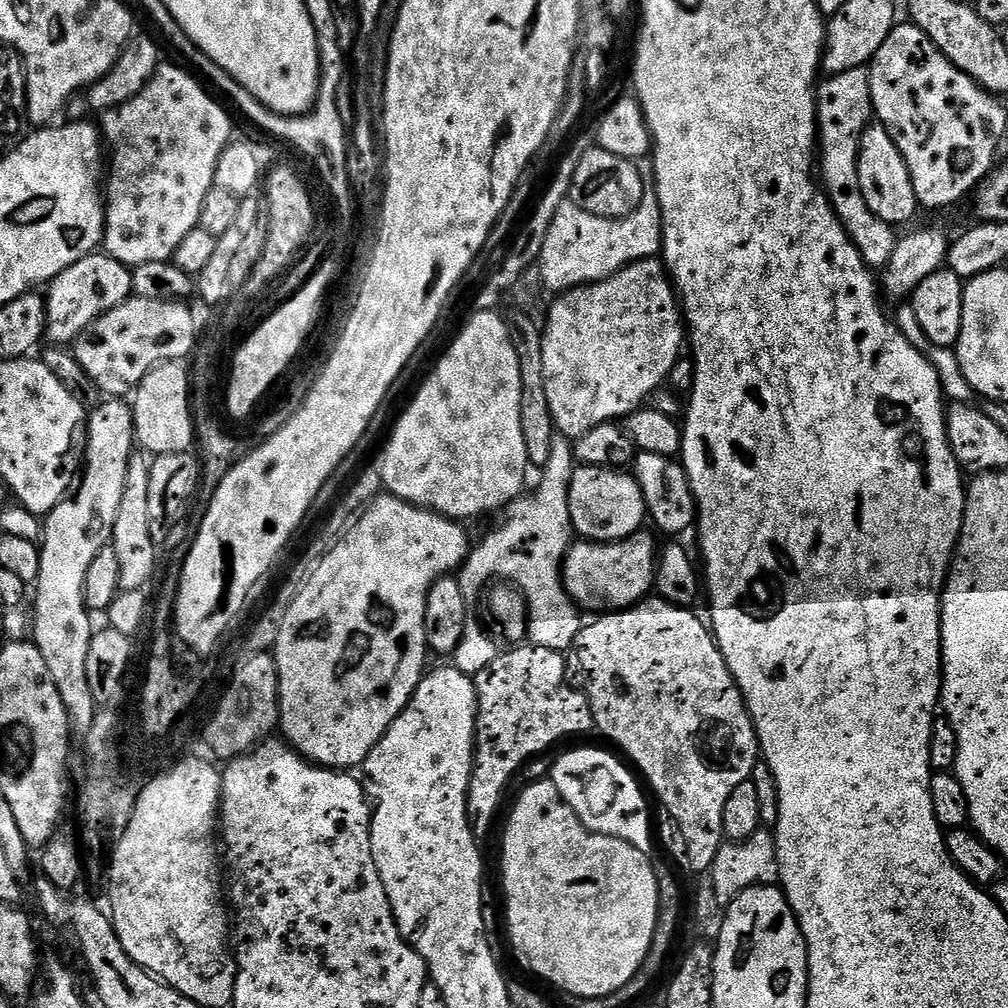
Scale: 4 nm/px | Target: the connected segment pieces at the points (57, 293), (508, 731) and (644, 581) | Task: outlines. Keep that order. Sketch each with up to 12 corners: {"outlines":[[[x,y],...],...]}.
{"outlines":[[[107,254],[46,288],[47,339],[72,346],[133,295],[132,268]],[[501,651],[474,679],[468,819],[492,828],[512,775],[592,707],[565,653]],[[648,530],[576,542],[564,588],[592,614],[653,591],[658,543]]]}

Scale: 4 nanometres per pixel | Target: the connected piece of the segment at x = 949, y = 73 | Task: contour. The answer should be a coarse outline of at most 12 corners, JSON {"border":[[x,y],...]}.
{"border":[[920,27],[868,73],[921,209],[993,171],[1003,99]]}

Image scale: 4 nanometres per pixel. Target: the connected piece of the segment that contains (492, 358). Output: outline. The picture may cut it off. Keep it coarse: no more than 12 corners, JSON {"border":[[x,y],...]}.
{"border":[[476,310],[387,437],[385,493],[449,520],[530,473],[506,320]]}

